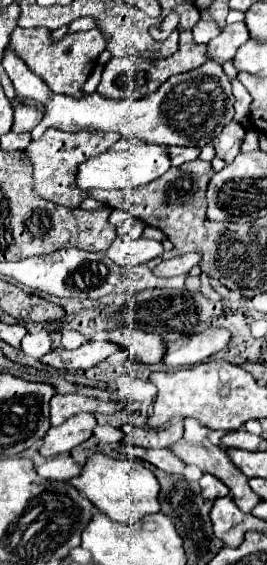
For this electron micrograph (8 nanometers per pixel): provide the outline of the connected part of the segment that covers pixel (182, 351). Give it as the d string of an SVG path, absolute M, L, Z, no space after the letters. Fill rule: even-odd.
M208 328L202 334L184 336L176 342L166 344L162 364L172 366L172 368L184 368L184 366L200 364L204 358L224 350L228 340L230 340L230 332L220 330L220 328Z

